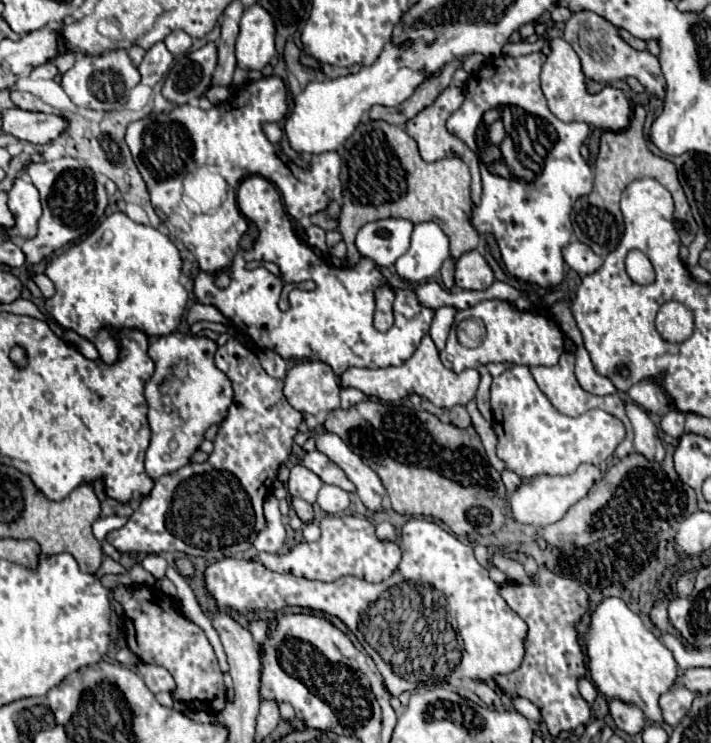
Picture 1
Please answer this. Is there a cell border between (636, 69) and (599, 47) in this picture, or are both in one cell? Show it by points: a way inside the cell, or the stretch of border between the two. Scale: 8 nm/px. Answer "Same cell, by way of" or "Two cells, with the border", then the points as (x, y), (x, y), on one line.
Same cell, by way of (615, 67)

